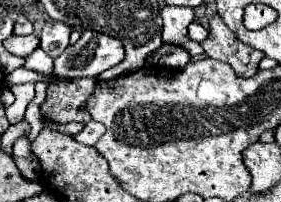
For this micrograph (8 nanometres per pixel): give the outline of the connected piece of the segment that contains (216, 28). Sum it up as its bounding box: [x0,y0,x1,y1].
[201,17,263,77]

